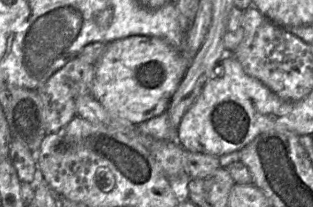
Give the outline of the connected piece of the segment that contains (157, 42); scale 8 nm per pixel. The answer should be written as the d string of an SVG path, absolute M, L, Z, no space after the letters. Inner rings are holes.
M142 35L128 36L107 45L102 56L95 64L95 77L91 88L91 95L113 117L127 120L138 126L147 120L163 114L182 81L190 65L180 49L173 48L161 38Z

